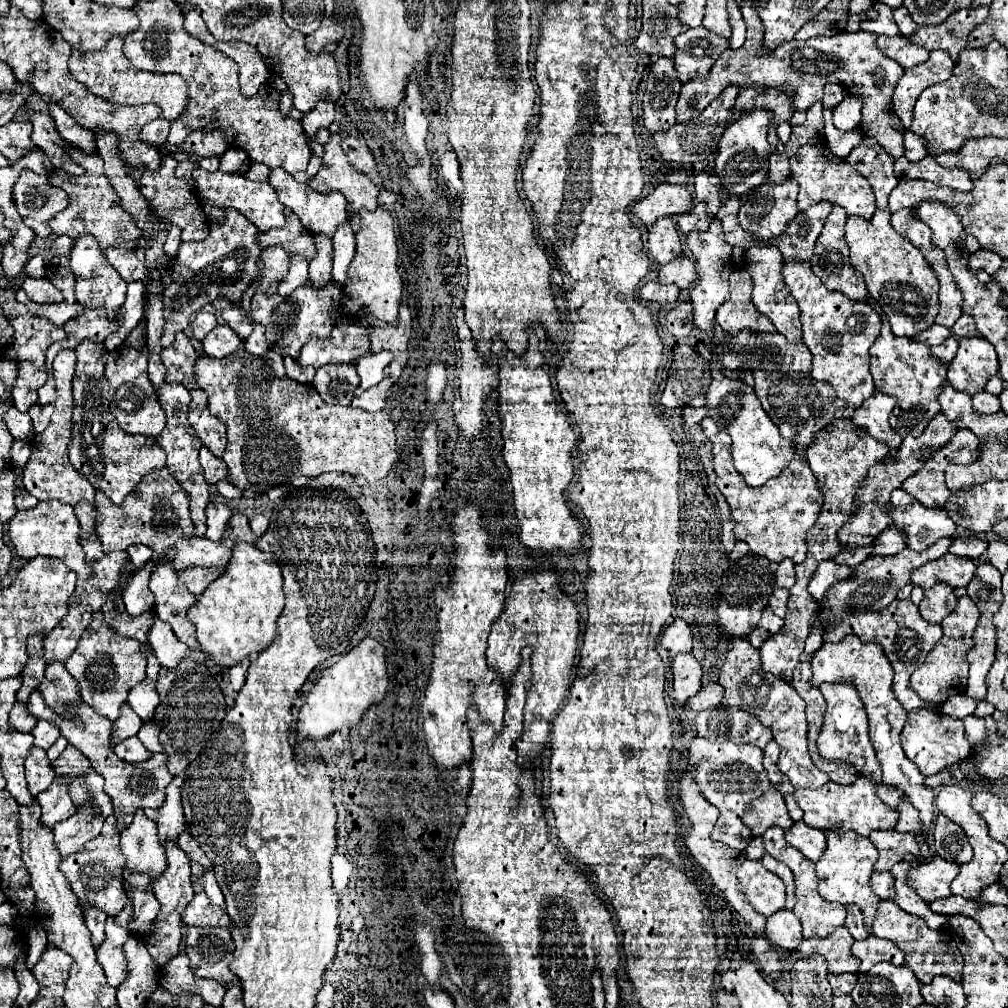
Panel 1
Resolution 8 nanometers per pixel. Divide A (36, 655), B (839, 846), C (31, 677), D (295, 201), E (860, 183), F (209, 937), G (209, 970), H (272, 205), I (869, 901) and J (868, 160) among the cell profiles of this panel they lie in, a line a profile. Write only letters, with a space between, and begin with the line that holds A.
A C
B I
D
E
F G
H
J

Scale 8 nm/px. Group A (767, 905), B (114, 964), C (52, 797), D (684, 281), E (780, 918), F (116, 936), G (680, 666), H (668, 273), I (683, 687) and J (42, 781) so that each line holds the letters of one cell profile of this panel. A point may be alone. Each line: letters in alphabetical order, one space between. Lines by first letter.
A
B F
C
D H
E
G I
J

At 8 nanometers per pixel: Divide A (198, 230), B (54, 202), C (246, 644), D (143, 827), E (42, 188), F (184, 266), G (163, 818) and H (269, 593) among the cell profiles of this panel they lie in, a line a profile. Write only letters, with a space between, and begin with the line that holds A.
A
B E
C H
D
F
G

